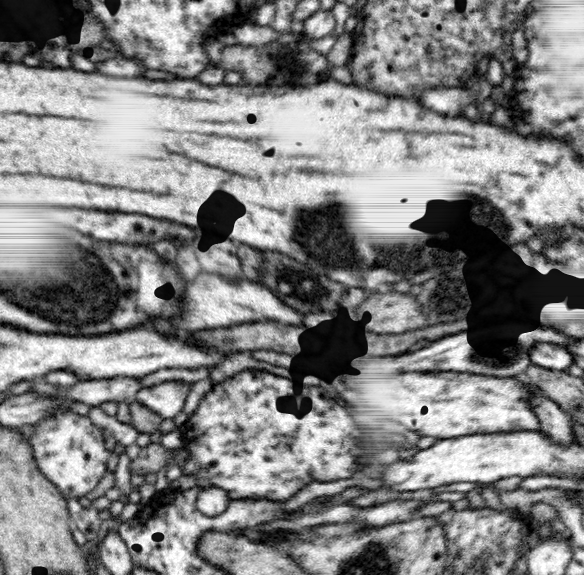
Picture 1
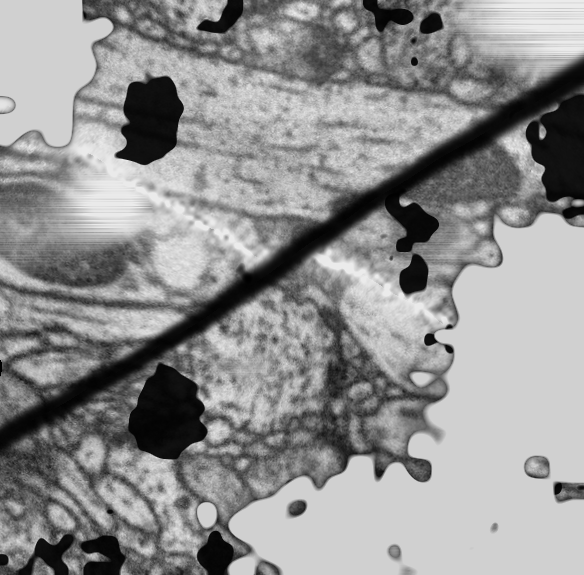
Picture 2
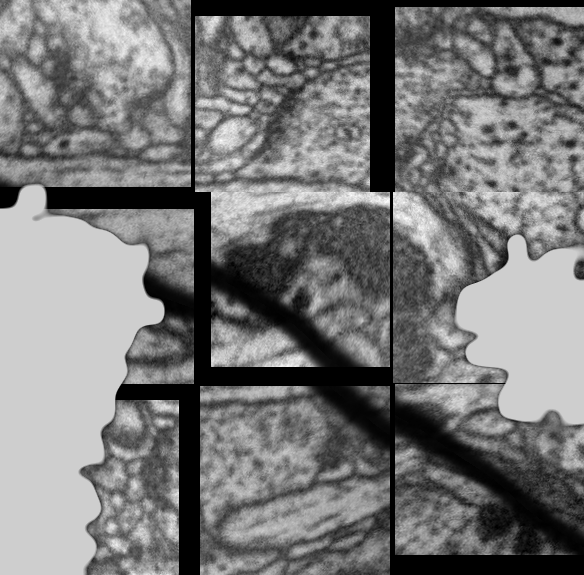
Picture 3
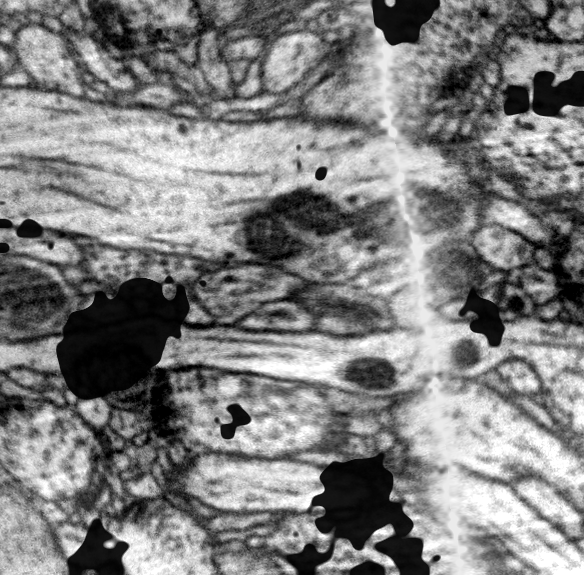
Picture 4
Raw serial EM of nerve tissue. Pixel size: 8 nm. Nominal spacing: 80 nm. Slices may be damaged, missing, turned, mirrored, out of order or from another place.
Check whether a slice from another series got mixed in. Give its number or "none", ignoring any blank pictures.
none

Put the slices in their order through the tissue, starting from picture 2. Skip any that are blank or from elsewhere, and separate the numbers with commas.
2, 1, 3, 4

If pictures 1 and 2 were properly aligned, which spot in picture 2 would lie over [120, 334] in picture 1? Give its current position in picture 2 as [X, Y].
[133, 298]

